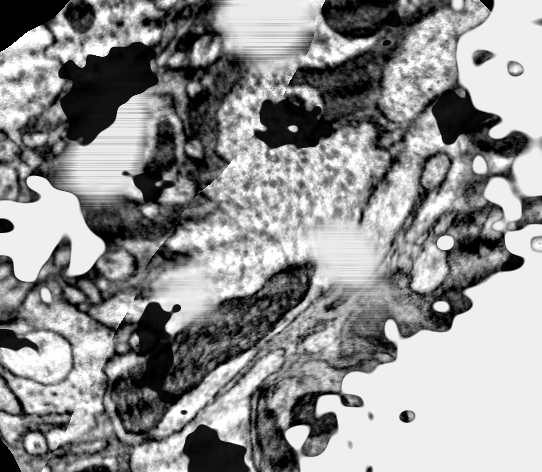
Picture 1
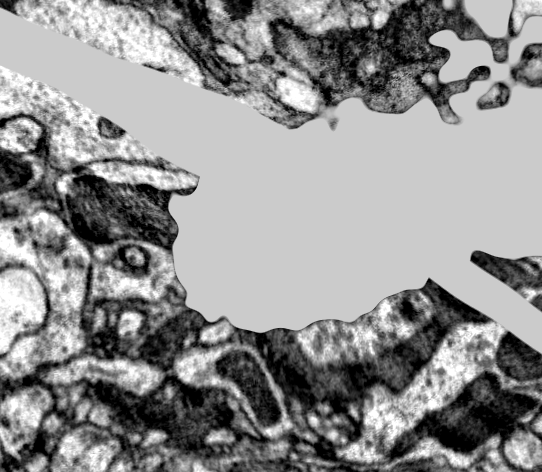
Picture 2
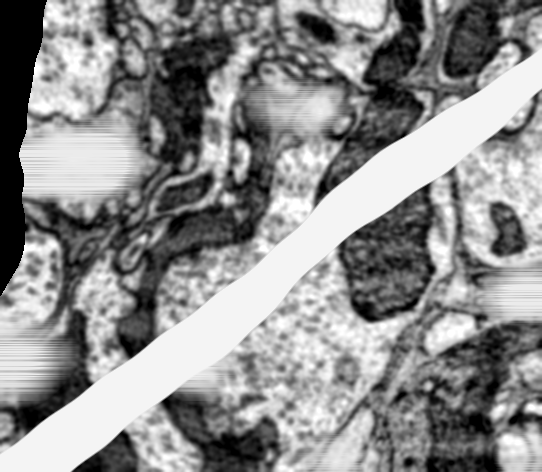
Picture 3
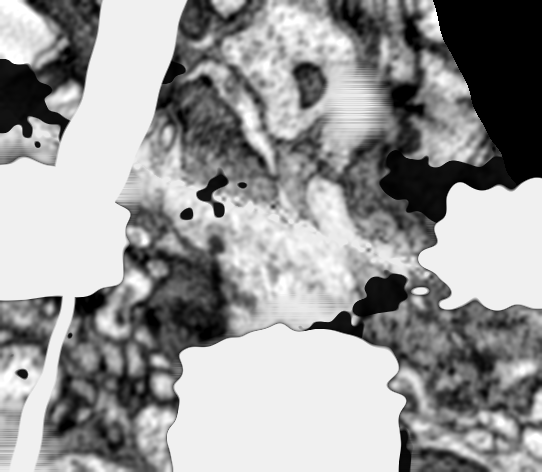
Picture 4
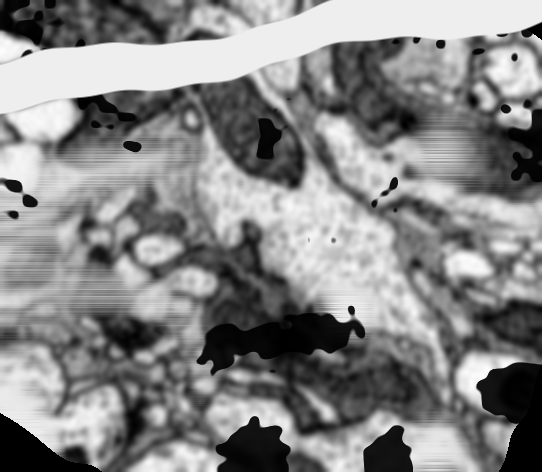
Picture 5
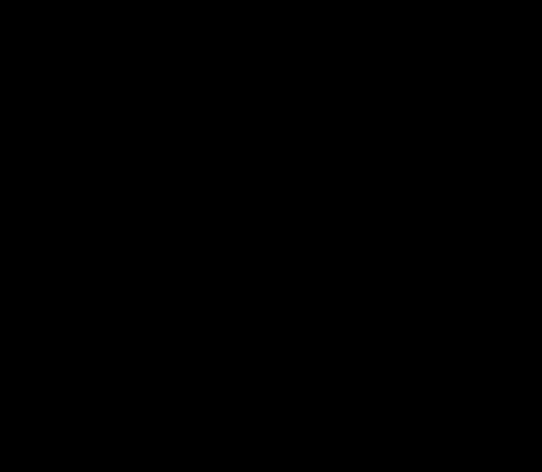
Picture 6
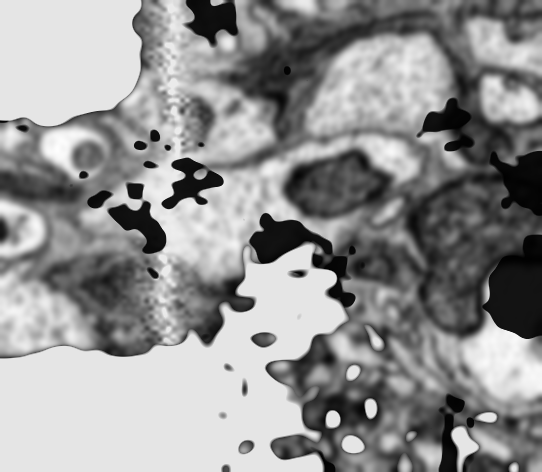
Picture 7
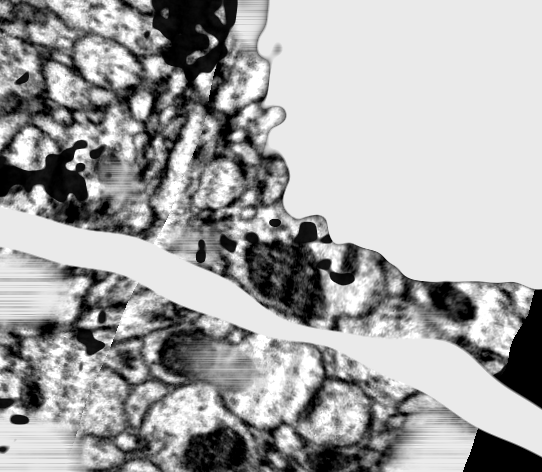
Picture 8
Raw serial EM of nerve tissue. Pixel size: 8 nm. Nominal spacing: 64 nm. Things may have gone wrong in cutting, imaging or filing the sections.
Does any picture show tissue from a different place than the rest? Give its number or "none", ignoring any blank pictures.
8

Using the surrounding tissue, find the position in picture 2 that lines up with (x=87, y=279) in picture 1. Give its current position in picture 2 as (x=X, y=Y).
(x=105, y=327)

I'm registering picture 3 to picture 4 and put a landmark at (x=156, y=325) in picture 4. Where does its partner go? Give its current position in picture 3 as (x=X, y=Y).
(x=174, y=226)

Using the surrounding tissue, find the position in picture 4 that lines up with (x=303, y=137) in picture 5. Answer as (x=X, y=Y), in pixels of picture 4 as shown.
(x=276, y=184)

